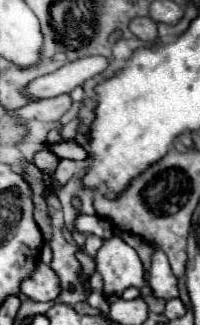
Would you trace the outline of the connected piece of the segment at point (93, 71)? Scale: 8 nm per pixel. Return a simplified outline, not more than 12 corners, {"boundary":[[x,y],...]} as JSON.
{"boundary":[[81,57],[29,83],[35,99],[71,93],[103,73],[109,59]]}

